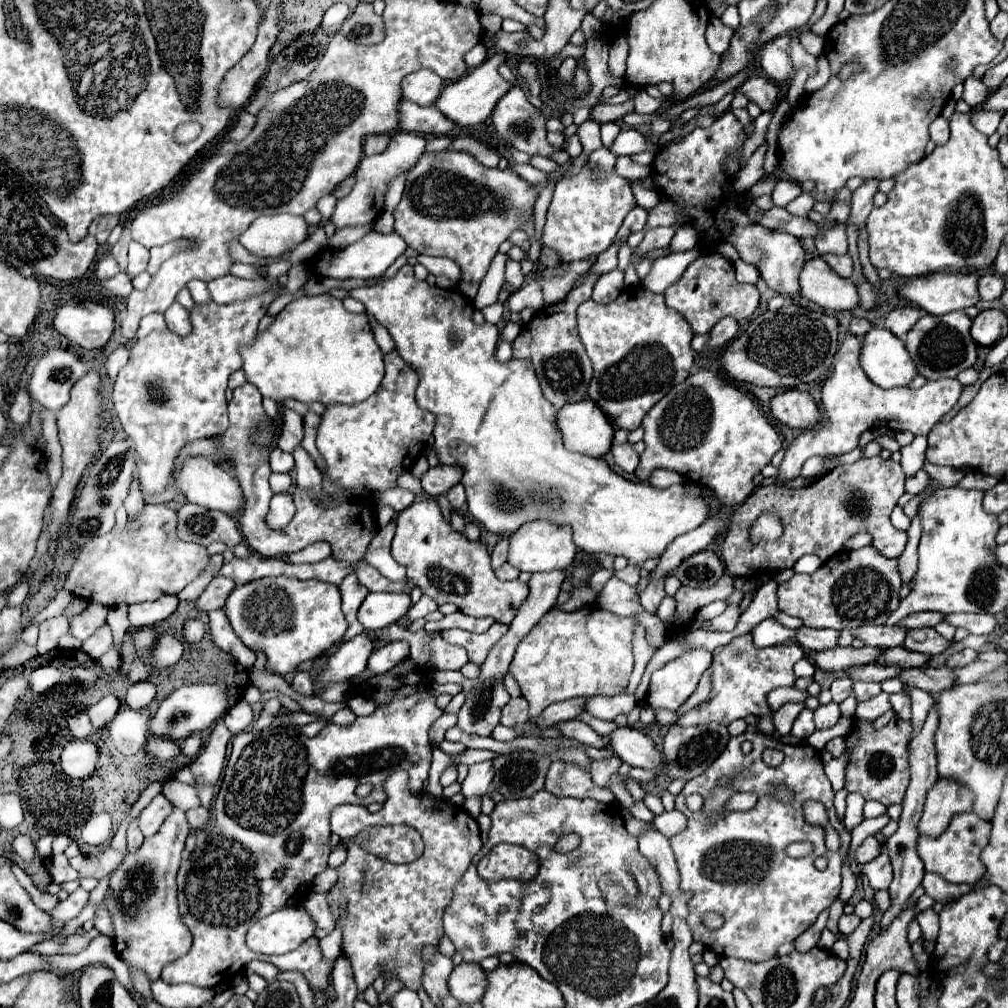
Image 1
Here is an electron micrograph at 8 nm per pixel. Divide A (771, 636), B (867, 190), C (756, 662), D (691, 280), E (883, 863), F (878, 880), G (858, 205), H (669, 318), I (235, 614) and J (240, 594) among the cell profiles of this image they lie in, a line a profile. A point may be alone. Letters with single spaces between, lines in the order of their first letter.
A
B G
C
D
E F
H
I J

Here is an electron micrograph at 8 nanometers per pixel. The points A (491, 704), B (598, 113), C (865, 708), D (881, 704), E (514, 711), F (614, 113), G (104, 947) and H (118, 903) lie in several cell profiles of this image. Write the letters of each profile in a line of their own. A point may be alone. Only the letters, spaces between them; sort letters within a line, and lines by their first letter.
A
B F
C D
E
G
H

